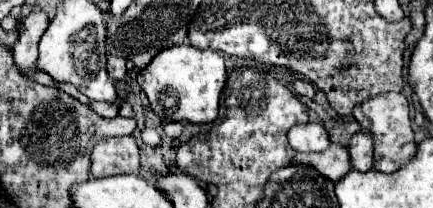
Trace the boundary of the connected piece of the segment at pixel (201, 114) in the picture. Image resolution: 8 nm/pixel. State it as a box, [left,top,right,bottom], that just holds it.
[138,44,228,122]

